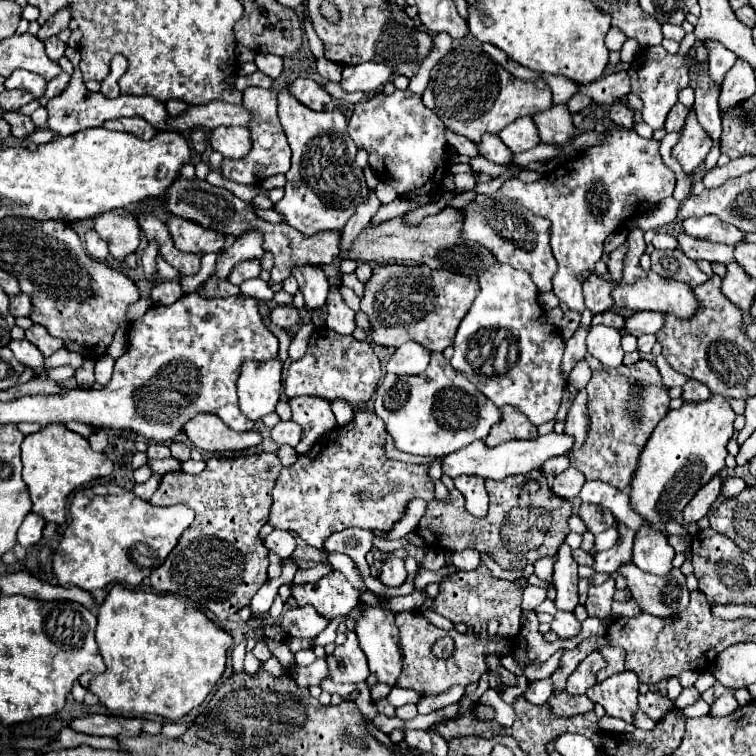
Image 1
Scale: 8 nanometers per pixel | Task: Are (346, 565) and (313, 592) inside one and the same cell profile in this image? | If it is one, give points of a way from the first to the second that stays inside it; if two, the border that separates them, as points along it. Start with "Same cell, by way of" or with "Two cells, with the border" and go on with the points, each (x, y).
Two cells, with the border (333, 570), (340, 570), (340, 573), (343, 573), (346, 576), (346, 579), (348, 579), (348, 581), (360, 592)

